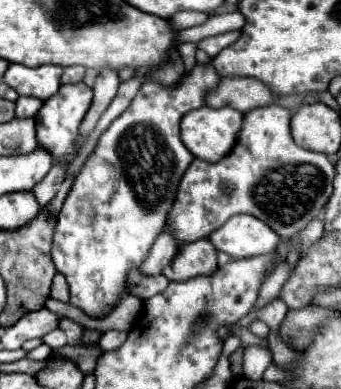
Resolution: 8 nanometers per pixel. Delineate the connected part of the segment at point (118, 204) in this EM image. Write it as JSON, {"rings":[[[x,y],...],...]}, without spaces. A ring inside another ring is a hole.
{"rings":[[[207,61],[207,63],[195,63],[193,71],[187,73],[187,75],[183,75],[183,77],[179,79],[179,83],[169,85],[169,89],[165,89],[163,85],[157,85],[157,81],[147,81],[147,83],[143,83],[141,89],[139,89],[139,93],[133,97],[131,105],[107,127],[107,131],[101,133],[95,151],[89,155],[89,159],[85,161],[85,165],[81,167],[81,171],[75,175],[73,185],[71,185],[71,191],[69,191],[67,199],[63,201],[63,207],[61,207],[59,217],[57,217],[55,235],[53,235],[51,259],[53,259],[53,265],[57,267],[57,271],[59,271],[59,273],[67,279],[67,283],[69,283],[69,289],[71,289],[71,303],[77,305],[77,307],[81,307],[89,317],[97,317],[97,319],[99,319],[99,317],[105,317],[105,315],[111,313],[111,309],[113,309],[113,307],[119,303],[119,299],[123,297],[123,285],[125,285],[125,279],[127,279],[127,271],[129,271],[129,269],[137,269],[137,267],[141,265],[141,261],[145,259],[145,253],[149,251],[149,247],[153,245],[153,241],[157,239],[157,235],[163,231],[165,215],[167,215],[169,207],[173,205],[177,185],[179,185],[183,173],[187,171],[187,167],[191,165],[191,161],[195,159],[195,157],[191,155],[191,151],[183,145],[181,137],[179,137],[179,121],[181,121],[181,117],[183,117],[187,111],[203,107],[203,105],[205,105],[205,97],[207,97],[211,91],[217,89],[219,81],[221,81],[221,77],[217,75],[217,71],[215,71],[215,67],[211,65],[211,61]]]}

